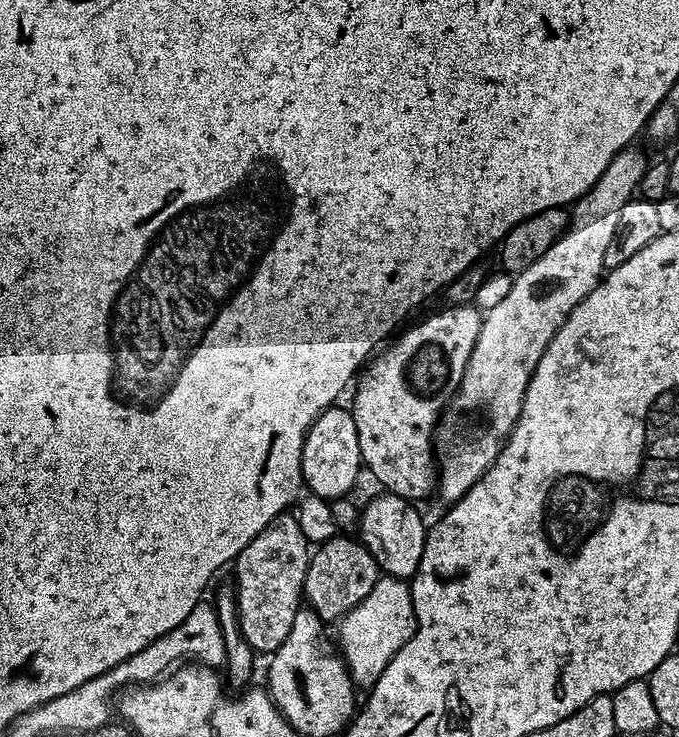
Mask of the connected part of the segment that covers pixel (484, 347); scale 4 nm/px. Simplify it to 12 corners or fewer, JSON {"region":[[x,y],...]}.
{"region":[[629,146],[483,313],[436,422],[451,506],[496,463],[650,160]]}

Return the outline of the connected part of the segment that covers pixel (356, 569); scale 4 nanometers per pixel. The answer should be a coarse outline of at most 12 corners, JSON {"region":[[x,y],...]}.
{"region":[[359,539],[311,553],[303,599],[339,622],[382,571]]}

